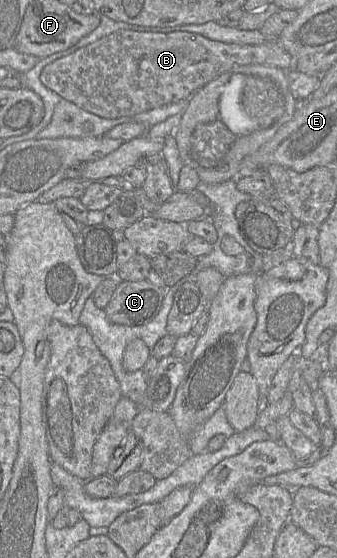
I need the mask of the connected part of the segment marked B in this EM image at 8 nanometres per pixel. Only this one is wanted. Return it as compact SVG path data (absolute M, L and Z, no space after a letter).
M119 30L46 65L41 71L40 80L45 87L83 110L102 118L116 119L133 117L173 102L188 100L195 91L234 67L251 64L275 66L288 71L295 69L296 60L277 39L258 45L240 45L214 41L185 31L159 33Z

